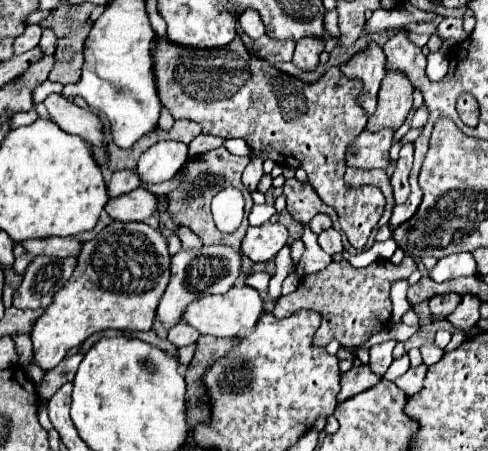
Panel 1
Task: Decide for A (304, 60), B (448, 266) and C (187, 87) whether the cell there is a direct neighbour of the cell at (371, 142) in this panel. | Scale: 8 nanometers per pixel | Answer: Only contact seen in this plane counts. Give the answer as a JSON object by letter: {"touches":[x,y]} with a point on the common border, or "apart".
{"A":"apart","B":"apart","C":{"touches":[348,144]}}

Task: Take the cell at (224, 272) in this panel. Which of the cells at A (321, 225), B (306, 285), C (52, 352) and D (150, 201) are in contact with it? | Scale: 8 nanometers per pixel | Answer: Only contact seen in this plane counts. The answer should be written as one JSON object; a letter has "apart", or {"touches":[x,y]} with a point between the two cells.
{"A":"apart","B":"apart","C":{"touches":[165,288]},"D":"apart"}

